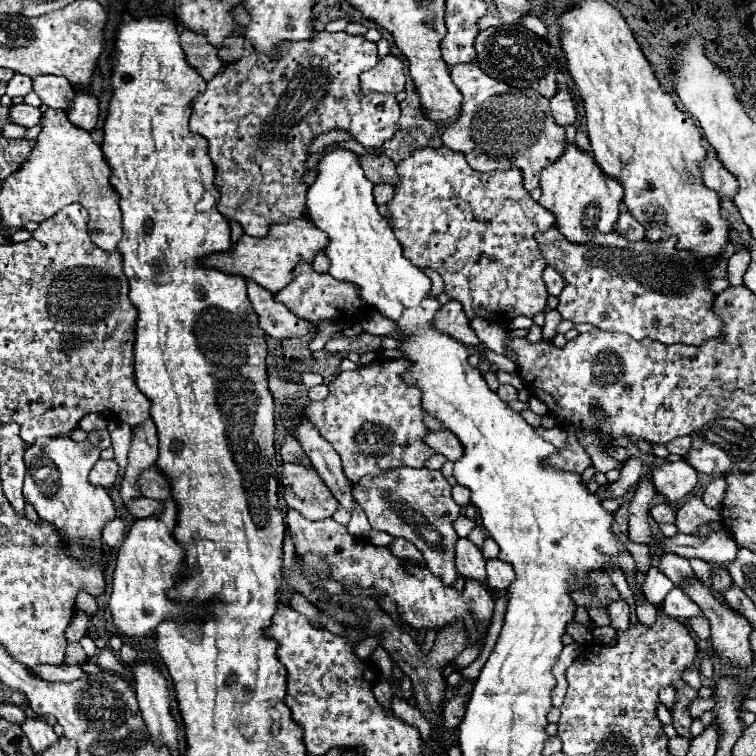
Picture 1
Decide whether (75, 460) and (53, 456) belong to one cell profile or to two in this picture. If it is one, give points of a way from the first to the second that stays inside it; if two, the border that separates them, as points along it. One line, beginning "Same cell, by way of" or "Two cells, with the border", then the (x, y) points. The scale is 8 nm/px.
Same cell, by way of (62, 460)

